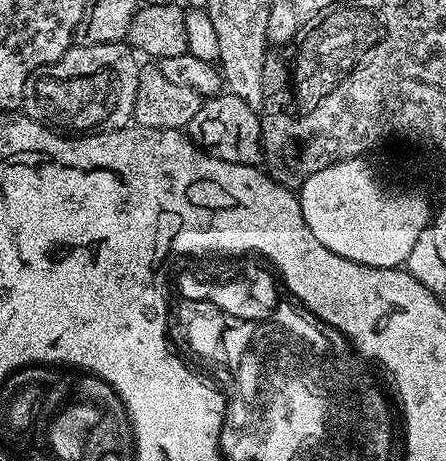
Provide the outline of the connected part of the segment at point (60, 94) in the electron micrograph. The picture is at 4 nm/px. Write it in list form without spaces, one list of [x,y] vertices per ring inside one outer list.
[[[126,43],[73,46],[57,62],[40,64],[29,78],[25,78],[22,111],[39,124],[63,134],[90,134],[115,132],[126,128],[133,120],[133,102],[137,98],[137,82],[141,64],[135,61],[136,53]]]

